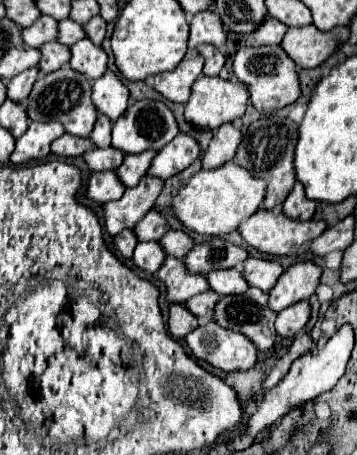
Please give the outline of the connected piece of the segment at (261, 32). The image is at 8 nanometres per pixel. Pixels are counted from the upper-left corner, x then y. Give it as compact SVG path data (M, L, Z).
M265 16L265 20L261 22L261 26L253 34L251 46L259 48L259 46L275 46L275 44L281 44L285 32L287 32L285 24L277 24L277 20L273 20L271 16Z

